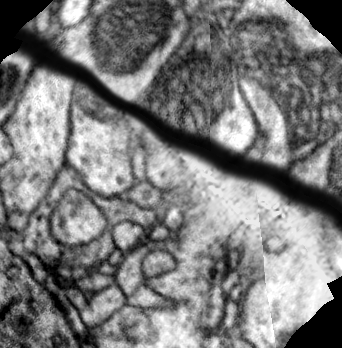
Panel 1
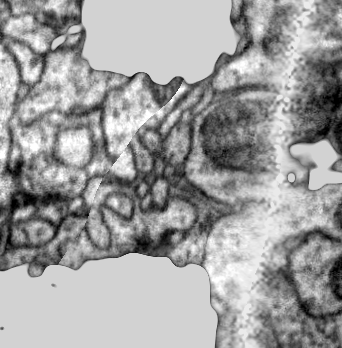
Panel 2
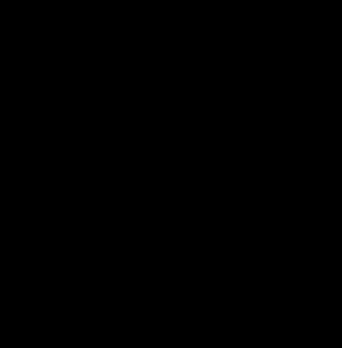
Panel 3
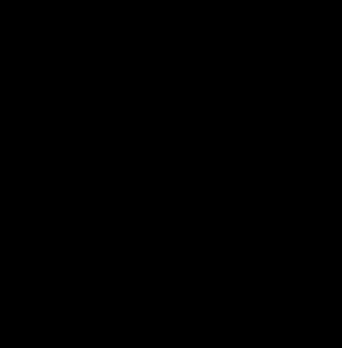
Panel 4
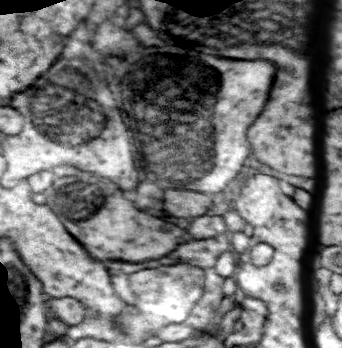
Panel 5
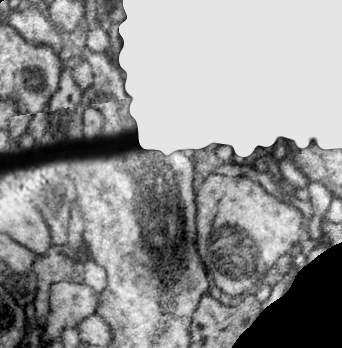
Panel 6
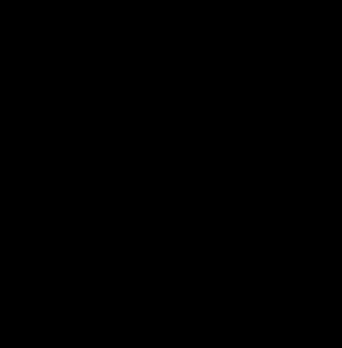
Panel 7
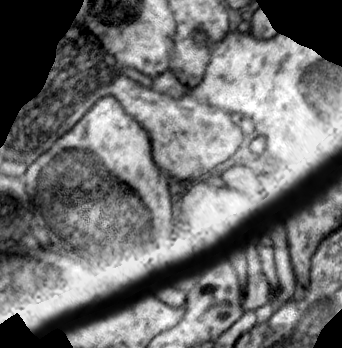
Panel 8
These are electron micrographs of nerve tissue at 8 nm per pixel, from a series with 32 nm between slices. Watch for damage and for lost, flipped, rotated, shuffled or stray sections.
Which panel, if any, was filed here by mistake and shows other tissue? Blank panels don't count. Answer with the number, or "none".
6

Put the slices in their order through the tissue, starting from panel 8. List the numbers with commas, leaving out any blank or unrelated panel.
8, 5, 1, 2

